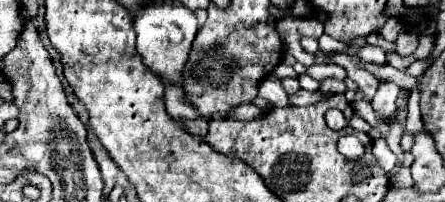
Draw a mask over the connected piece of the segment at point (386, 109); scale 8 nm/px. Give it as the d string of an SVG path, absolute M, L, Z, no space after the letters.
M385 81L379 85L371 105L377 115L381 115L383 121L389 121L389 115L397 111L397 97L399 97L399 87L391 81Z

